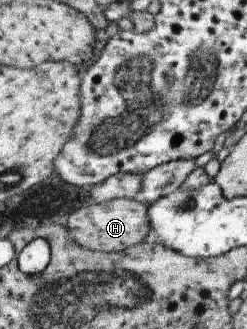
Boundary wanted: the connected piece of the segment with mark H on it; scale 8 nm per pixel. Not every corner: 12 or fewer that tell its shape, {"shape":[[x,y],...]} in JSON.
{"shape":[[118,198],[74,211],[86,249],[120,252],[152,233],[150,205]]}

